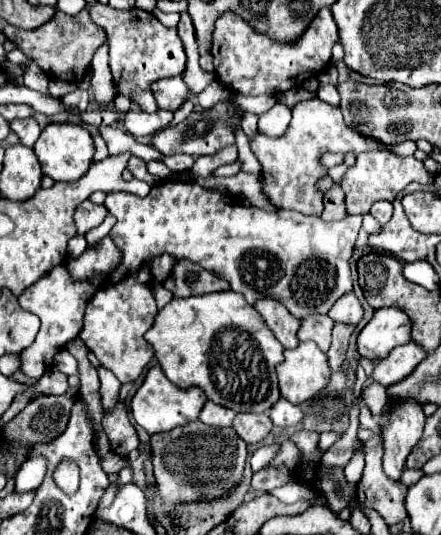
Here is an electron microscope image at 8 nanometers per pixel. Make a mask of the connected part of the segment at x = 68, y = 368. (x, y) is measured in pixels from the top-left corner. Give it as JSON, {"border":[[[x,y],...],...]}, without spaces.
{"border":[[[63,348],[57,356],[55,356],[55,366],[65,374],[65,376],[71,376],[71,374],[77,374],[77,360],[71,352],[67,352],[67,348]]]}

